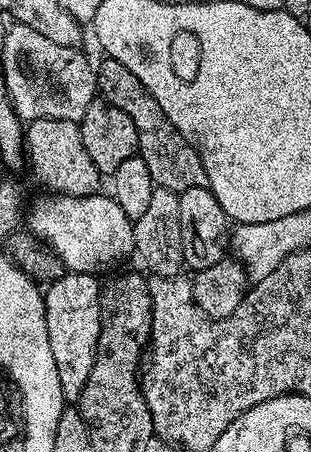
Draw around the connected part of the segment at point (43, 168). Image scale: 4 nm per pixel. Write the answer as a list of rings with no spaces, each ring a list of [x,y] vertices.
[[[35,119],[24,128],[25,155],[44,190],[58,195],[92,195],[103,182],[101,170],[91,161],[78,124],[62,119]]]

